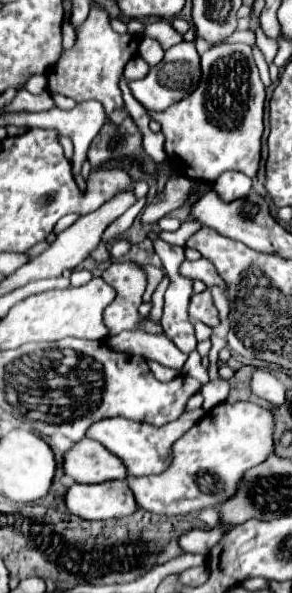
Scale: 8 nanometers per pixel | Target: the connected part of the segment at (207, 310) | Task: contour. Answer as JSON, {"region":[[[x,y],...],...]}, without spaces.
{"region":[[[204,290],[200,294],[192,294],[192,298],[190,298],[190,320],[192,322],[204,322],[210,328],[216,328],[220,324],[218,310],[212,302],[210,290]]]}

